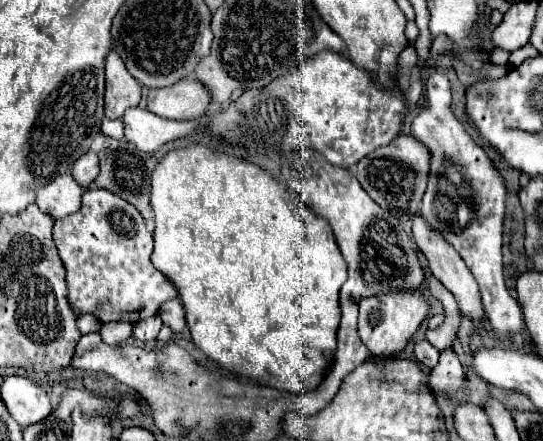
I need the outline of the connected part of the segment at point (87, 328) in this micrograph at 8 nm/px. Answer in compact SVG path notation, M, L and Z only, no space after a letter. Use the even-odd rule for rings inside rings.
M81 315L77 321L81 321L81 333L91 333L101 329L101 321L91 317L91 315Z

